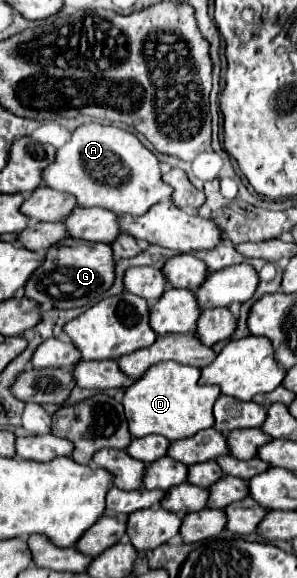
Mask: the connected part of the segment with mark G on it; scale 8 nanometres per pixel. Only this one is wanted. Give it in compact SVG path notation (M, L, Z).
M72 239L72 245L62 241L46 251L44 263L32 273L28 285L24 285L24 297L58 309L84 307L100 301L102 293L110 289L114 281L114 255L108 243L88 243L84 239Z

